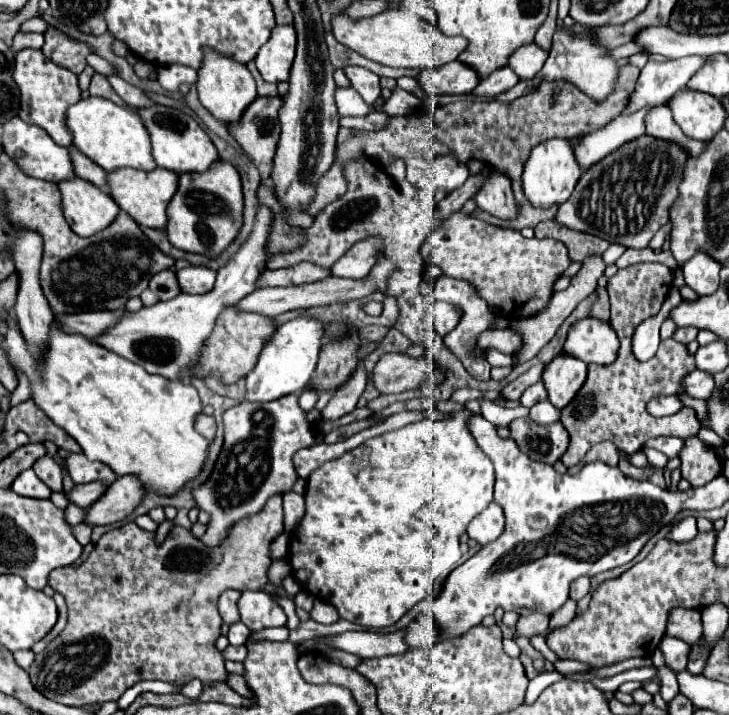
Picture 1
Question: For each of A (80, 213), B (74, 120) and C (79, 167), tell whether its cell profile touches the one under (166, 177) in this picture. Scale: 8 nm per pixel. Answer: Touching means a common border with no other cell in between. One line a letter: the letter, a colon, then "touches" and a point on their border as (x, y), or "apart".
A: touches (113, 200)
B: touches (132, 167)
C: touches (105, 181)

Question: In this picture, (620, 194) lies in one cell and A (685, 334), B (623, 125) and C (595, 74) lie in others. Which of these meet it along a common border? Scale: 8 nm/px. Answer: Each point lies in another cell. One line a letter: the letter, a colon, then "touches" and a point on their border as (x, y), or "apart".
A: apart
B: touches (614, 151)
C: apart

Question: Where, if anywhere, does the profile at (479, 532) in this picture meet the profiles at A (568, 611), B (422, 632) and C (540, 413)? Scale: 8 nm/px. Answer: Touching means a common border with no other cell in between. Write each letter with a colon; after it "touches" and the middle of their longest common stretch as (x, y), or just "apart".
A: apart
B: apart
C: apart

